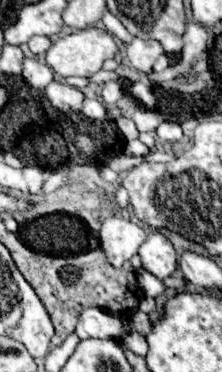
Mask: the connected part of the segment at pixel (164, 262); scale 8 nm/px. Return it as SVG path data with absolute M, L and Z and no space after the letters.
M161 232L149 234L139 248L139 256L143 268L157 278L167 278L177 270L177 252Z

